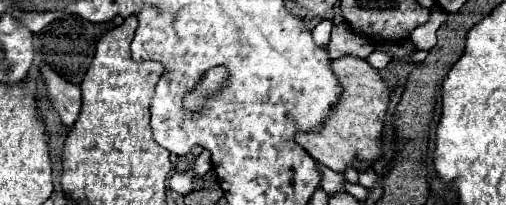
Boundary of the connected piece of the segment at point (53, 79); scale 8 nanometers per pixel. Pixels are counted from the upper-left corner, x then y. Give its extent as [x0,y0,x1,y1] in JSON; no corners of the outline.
[42,66,82,128]

